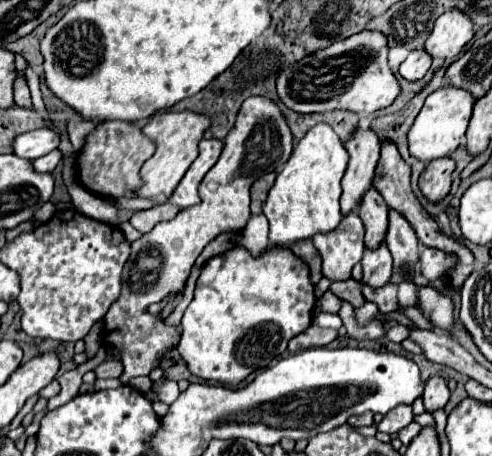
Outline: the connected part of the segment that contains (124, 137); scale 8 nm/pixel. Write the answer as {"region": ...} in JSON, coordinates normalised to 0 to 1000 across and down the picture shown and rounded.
{"region":[[[254,265],[197,270],[197,283],[177,300],[169,331],[161,336],[161,397],[201,432],[270,432],[270,414],[287,406],[283,371],[291,353],[311,340],[311,331],[315,318],[287,292],[278,274]]]}

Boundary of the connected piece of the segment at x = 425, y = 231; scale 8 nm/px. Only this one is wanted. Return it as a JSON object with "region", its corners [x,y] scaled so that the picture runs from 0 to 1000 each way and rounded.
{"region":[[[799,309],[774,314],[774,349],[770,349],[766,371],[762,371],[758,410],[778,428],[778,436],[787,441],[787,450],[791,450],[795,458],[807,458],[815,471],[823,471],[823,480],[843,498],[848,520],[852,520],[852,529],[856,529],[860,537],[868,537],[868,542],[888,542],[888,546],[896,546],[896,550],[929,555],[933,581],[929,581],[929,590],[925,590],[913,607],[917,607],[921,629],[937,629],[937,621],[941,621],[941,616],[953,607],[953,599],[961,594],[961,555],[957,555],[945,537],[929,533],[925,524],[917,524],[917,520],[909,520],[909,515],[900,515],[900,511],[892,507],[884,480],[872,476],[872,467],[868,467],[868,463],[852,450],[852,441],[843,436],[843,428],[839,428],[839,419],[835,419],[835,406],[831,406],[831,388],[835,388],[835,366],[819,353],[819,344],[815,344],[807,318],[803,318]]]}

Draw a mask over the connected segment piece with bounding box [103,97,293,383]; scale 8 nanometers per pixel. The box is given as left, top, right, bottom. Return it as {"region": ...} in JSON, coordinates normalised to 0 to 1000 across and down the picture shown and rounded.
{"region":[[[506,213],[494,221],[478,274],[453,309],[453,336],[437,366],[417,384],[404,406],[409,445],[368,458],[348,485],[319,489],[303,511],[266,533],[266,559],[250,590],[250,625],[242,656],[213,691],[213,757],[246,770],[254,818],[246,840],[283,822],[303,822],[319,800],[319,783],[339,765],[331,700],[303,691],[299,673],[327,660],[343,643],[372,634],[388,586],[413,542],[453,507],[490,507],[510,476],[506,410],[530,384],[567,371],[596,331],[596,296],[587,270],[563,226],[547,213]]]}

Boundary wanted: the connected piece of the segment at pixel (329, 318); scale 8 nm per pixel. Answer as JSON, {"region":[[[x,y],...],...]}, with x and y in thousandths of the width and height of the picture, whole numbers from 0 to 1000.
{"region":[[[648,686],[640,708],[648,717],[669,717],[669,721],[689,721],[697,713],[697,704],[693,704],[693,695],[685,686]]]}

